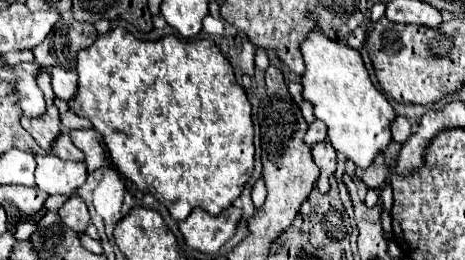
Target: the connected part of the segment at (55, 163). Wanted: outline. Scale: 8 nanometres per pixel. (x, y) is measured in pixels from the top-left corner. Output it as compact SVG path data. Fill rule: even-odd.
M34 155L36 157L36 187L48 195L74 195L86 181L86 165L76 161L62 161L60 157Z

